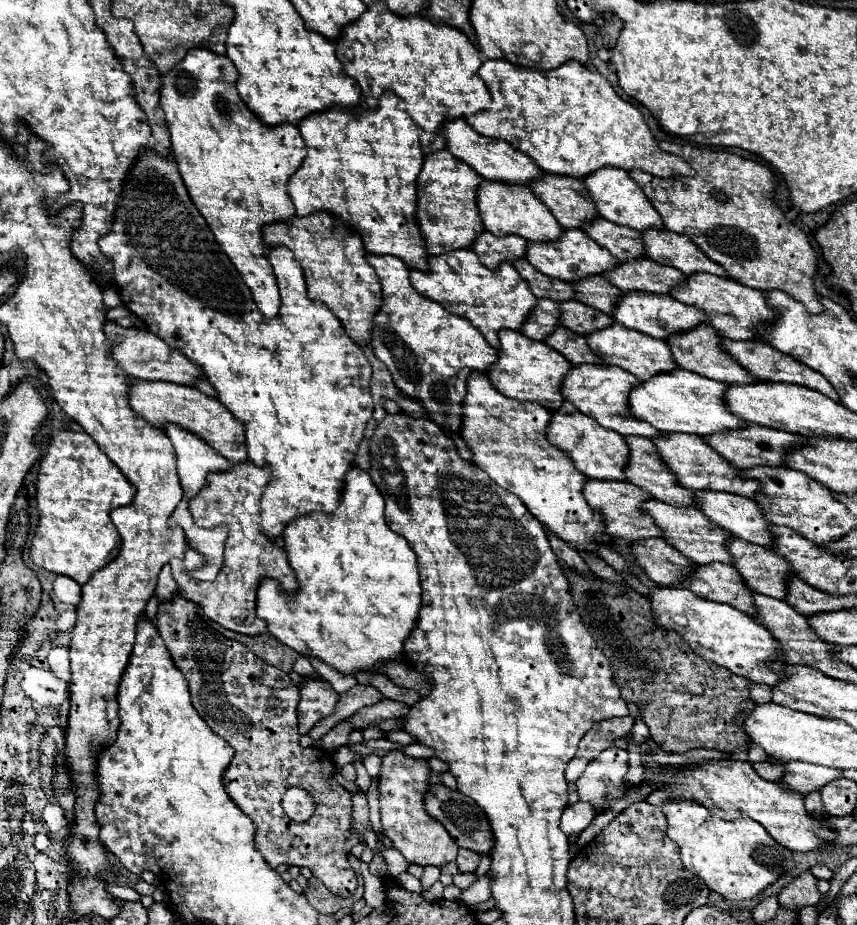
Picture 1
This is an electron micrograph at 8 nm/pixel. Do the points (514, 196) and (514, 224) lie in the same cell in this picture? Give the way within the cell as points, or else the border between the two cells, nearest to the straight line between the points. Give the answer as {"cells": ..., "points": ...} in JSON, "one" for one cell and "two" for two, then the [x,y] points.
{"cells":"one","points":[[518,215]]}

